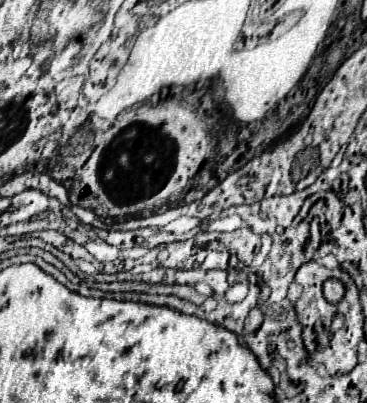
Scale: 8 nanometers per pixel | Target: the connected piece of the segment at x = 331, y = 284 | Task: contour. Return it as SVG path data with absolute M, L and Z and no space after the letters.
M328 279L324 283L324 297L330 303L340 303L340 299L344 297L344 285L338 279Z

